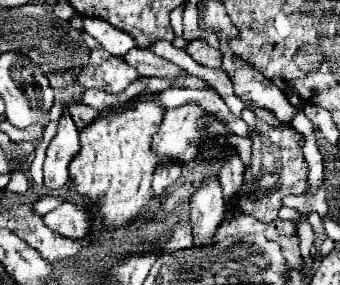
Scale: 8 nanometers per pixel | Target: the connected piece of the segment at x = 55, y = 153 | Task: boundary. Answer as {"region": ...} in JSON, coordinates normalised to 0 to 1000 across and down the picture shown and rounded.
{"region":[[[200,386],[171,414],[171,463],[141,505],[129,568],[129,646],[147,667],[182,660],[200,632],[200,575],[229,540],[229,456]]]}

